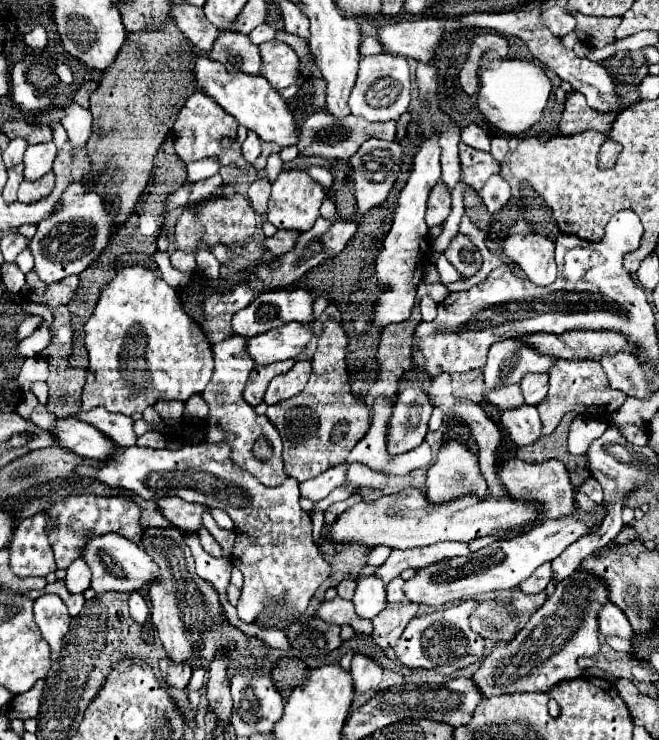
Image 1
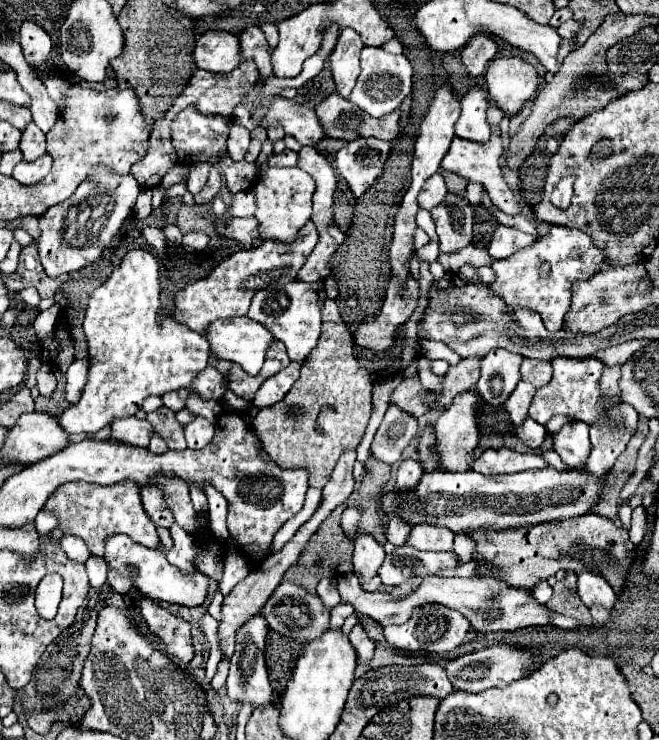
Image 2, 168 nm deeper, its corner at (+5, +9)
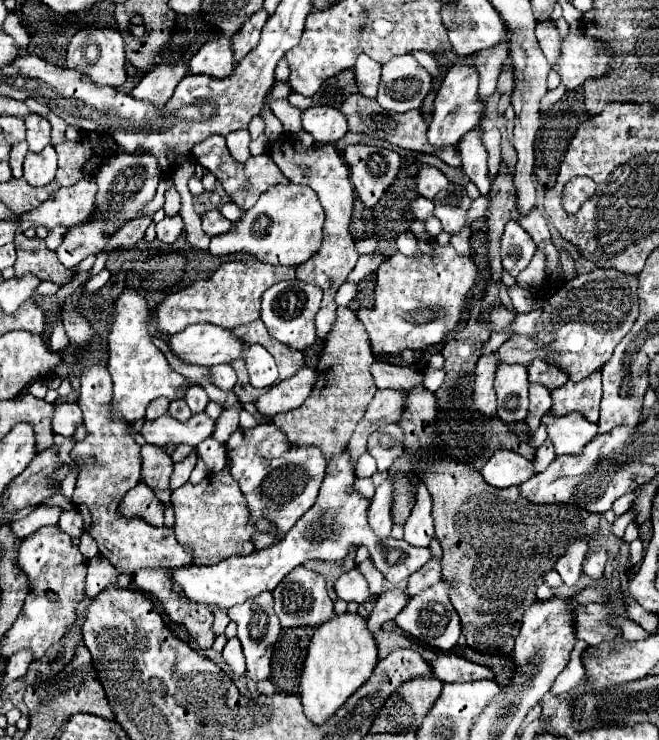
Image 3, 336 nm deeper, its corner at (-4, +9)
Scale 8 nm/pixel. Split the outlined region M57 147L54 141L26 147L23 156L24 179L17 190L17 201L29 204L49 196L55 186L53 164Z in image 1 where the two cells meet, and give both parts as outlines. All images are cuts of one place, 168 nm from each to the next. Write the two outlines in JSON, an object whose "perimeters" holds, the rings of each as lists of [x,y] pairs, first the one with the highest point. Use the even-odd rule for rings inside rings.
{"perimeters":[[[[54,141],[27,146],[23,156],[24,179],[38,180],[53,171],[56,153],[57,147]]],[[[48,172],[42,178],[34,181],[22,180],[17,190],[17,201],[29,204],[49,196],[55,186],[54,172]]]]}

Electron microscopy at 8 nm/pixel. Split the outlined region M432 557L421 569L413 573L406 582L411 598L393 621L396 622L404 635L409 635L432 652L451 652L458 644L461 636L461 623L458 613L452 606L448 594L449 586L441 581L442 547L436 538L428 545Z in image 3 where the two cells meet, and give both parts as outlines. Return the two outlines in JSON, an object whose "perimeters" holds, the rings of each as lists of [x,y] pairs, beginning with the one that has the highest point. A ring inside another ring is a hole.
{"perimeters":[[[[432,538],[428,549],[430,549],[432,557],[421,569],[413,573],[406,582],[411,597],[418,595],[426,587],[431,587],[434,583],[441,581],[442,547],[438,539]]],[[[445,581],[426,587],[418,595],[411,597],[408,604],[398,612],[393,620],[402,634],[409,635],[428,650],[432,647],[434,649],[432,652],[451,652],[457,646],[461,636],[460,618],[452,606],[448,590],[449,586],[445,584]]]]}

